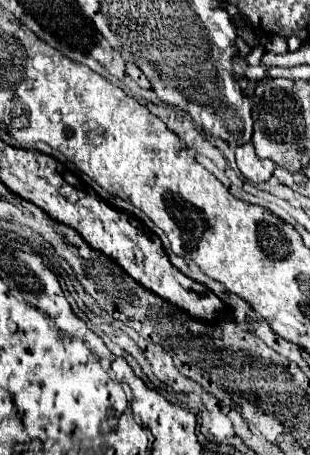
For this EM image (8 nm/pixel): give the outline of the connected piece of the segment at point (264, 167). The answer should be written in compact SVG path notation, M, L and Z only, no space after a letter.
M245 143L241 147L237 147L235 151L235 159L237 159L237 167L239 171L245 175L245 179L253 181L253 183L261 183L261 181L269 181L273 175L275 165L271 161L261 161L255 155L253 143Z

